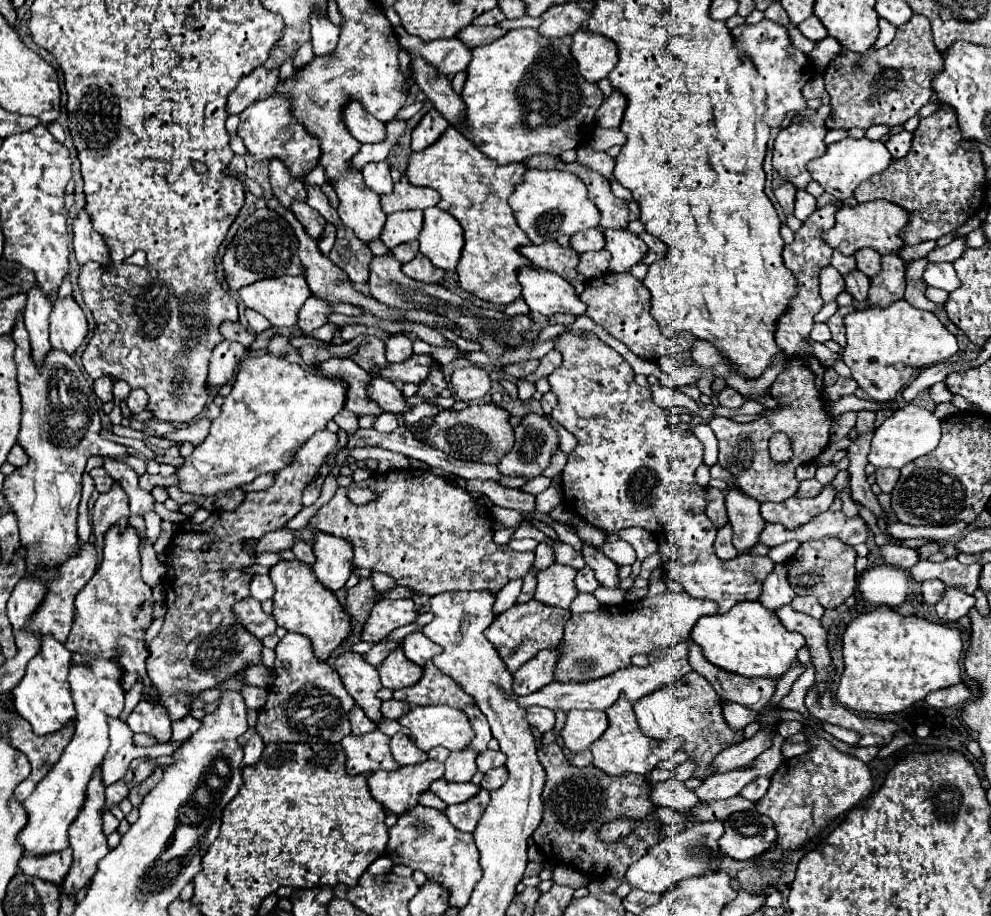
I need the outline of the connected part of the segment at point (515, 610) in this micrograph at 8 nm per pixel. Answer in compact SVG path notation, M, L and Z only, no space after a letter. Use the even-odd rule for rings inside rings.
M532 599L528 603L516 603L512 605L512 609L496 615L494 623L486 629L486 637L496 647L508 671L514 673L522 663L532 659L540 649L556 647L562 641L562 633L564 633L564 625L568 617L570 617L570 611L542 605L540 601Z

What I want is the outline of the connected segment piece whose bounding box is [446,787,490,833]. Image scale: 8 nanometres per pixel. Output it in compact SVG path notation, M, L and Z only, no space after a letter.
M480 789L472 799L464 801L464 803L456 803L456 805L448 805L446 809L446 815L450 819L450 823L460 829L460 831L466 831L466 833L472 833L476 829L476 823L478 819L482 817L484 809L488 807L488 789Z

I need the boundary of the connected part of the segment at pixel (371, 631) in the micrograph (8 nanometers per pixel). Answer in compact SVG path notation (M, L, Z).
M382 599L378 601L362 629L362 641L382 641L396 627L408 625L418 617L412 599Z

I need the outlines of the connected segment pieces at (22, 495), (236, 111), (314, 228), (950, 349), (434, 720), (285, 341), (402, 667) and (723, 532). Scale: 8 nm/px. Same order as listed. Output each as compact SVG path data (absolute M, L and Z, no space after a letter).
M22 315L16 321L12 331L16 343L14 361L18 365L18 387L22 395L22 423L18 433L18 445L30 457L28 465L18 467L4 481L4 497L12 505L12 511L18 515L20 541L28 547L28 569L34 565L58 565L70 555L78 553L78 535L76 535L76 517L78 503L82 495L82 473L86 461L92 455L110 455L112 459L128 457L124 445L106 441L100 437L100 415L96 395L90 387L90 381L74 359L60 351L52 349L44 369L38 371L30 357L28 331L24 327Z
M256 69L254 73L246 75L238 87L228 95L226 111L228 115L240 115L246 107L250 107L256 99L266 99L276 91L278 71Z
M294 201L290 209L292 209L292 213L296 215L296 219L304 225L306 233L308 233L312 239L318 239L320 233L322 233L322 229L324 229L326 219L324 219L316 209L312 209L308 203L304 203L304 201Z
M904 299L894 301L888 307L852 311L844 317L844 325L848 345L842 359L850 367L858 387L862 387L862 391L878 403L888 403L894 399L920 369L948 361L954 353L958 353L956 335L952 335L934 313L916 309Z
M450 705L414 707L410 713L400 717L398 723L410 731L422 751L430 751L438 745L450 751L460 751L474 737L474 731L464 711L452 709Z
M278 333L272 335L270 343L268 343L268 351L274 353L274 355L278 355L278 357L284 357L284 359L288 359L292 363L304 365L304 359L300 357L300 349L292 347L290 345L290 337L286 337L286 335L278 335Z
M392 649L392 653L384 659L384 665L380 665L378 673L380 673L382 687L402 689L414 685L420 679L422 667L412 665L412 661L408 661L404 653L400 653L400 649Z
M728 523L718 531L718 537L714 541L714 551L720 559L734 559L738 555L732 545L732 527Z

